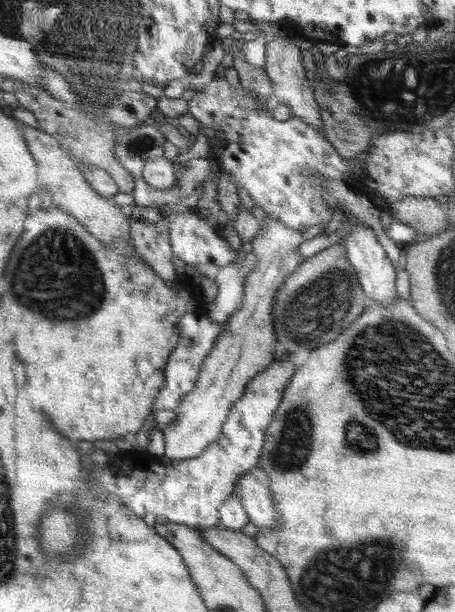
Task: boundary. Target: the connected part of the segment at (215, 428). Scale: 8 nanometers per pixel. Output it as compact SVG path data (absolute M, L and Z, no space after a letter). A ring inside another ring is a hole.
M268 214L264 217L264 222L261 222L258 234L251 242L252 253L258 257L258 262L248 272L248 276L244 280L242 304L222 324L222 335L216 338L216 343L214 343L212 350L208 352L208 356L204 358L204 362L200 366L199 381L196 382L195 388L180 400L180 404L174 410L176 418L162 430L166 457L172 460L195 458L202 455L212 443L218 441L222 435L221 429L227 415L230 413L232 404L241 399L247 383L275 361L274 351L276 351L278 345L276 334L274 334L274 318L272 318L274 295L278 293L278 289L286 281L286 277L305 260L304 256L298 252L298 248L305 243L302 234L303 231L300 228L288 228L284 226L284 223L268 216Z

